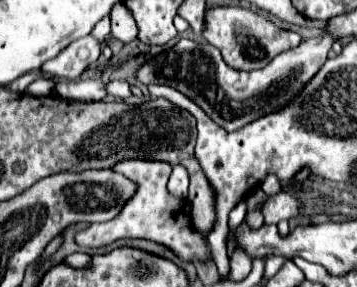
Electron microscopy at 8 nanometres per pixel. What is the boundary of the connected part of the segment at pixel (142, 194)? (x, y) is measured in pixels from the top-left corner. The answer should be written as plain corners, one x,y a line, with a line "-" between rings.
125,160
121,164
115,164
115,172
121,172
129,180
137,182
137,194
125,204
121,214
117,214
111,222
107,224
91,224
89,230
83,230
75,236
77,244
81,246
105,246
111,244
117,238
147,238
159,244
169,246
175,250
179,256
185,260
191,260
193,254
199,258
205,258
205,244
199,236
199,232
193,228
189,220
189,204
187,200
179,200
167,194
167,180
171,174
171,166
165,162
155,162
155,160

